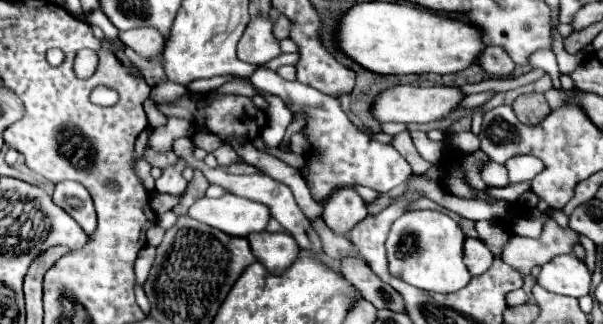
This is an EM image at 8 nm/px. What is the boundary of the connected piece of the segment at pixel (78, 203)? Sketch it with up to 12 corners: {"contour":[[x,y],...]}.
{"contour":[[74,181],[54,189],[58,203],[86,235],[96,229],[90,193]]}

